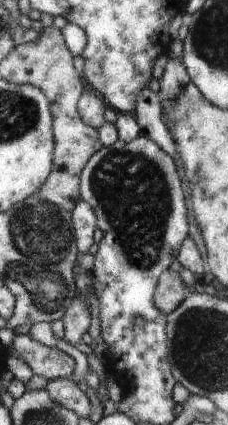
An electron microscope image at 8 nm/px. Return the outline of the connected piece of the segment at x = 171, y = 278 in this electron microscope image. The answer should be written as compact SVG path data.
M167 269L159 276L154 302L163 314L168 315L175 310L176 306L182 303L187 294L186 284L182 281L179 273Z

